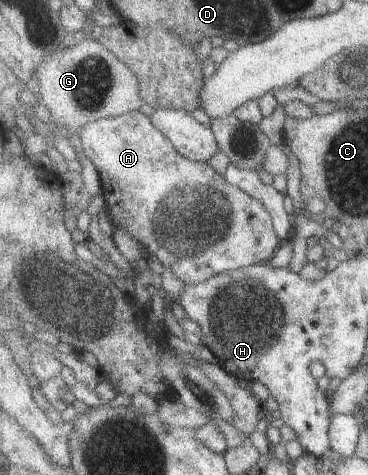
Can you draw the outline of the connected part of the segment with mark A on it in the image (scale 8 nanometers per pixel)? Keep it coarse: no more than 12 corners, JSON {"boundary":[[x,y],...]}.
{"boundary":[[142,112],[84,126],[88,206],[184,283],[268,263],[267,207]]}

